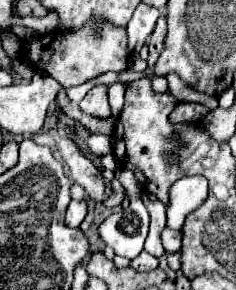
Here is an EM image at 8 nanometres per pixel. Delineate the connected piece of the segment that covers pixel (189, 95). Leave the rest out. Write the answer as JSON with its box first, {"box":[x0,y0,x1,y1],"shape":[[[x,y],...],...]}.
{"box":[166,74,218,110],"shape":[[[170,74],[166,80],[168,80],[168,90],[176,100],[180,100],[180,102],[200,102],[200,104],[208,106],[210,110],[214,110],[218,106],[216,98],[208,98],[204,94],[198,94],[194,90],[190,90],[188,84],[184,84],[176,74]]]}

